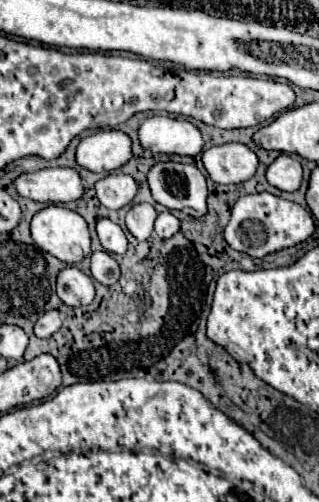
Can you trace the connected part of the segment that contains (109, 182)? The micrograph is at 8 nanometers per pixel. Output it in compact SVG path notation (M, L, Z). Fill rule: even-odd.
M110 173L96 183L96 195L108 209L122 209L138 193L138 183L130 175Z

